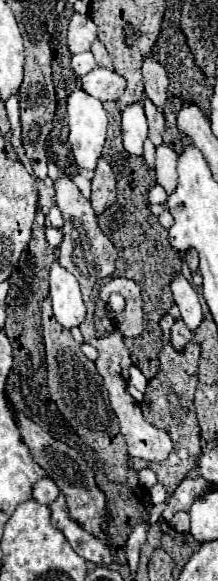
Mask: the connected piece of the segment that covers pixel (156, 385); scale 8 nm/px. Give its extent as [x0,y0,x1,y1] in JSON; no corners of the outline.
[128,315,202,491]

